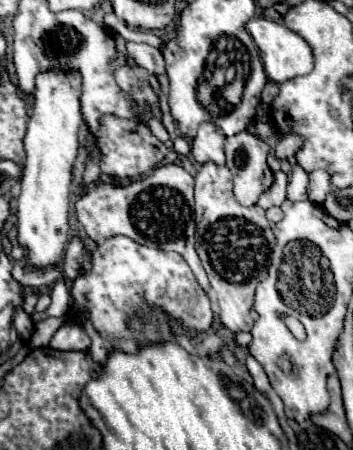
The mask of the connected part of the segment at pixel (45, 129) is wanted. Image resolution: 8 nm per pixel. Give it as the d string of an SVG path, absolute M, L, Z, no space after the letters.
M46 70L36 76L34 106L24 138L26 162L20 178L22 192L18 196L18 242L28 248L26 260L34 268L54 266L68 242L72 164L78 154L78 130L82 124L80 94L82 82L76 70L68 70L68 74Z

